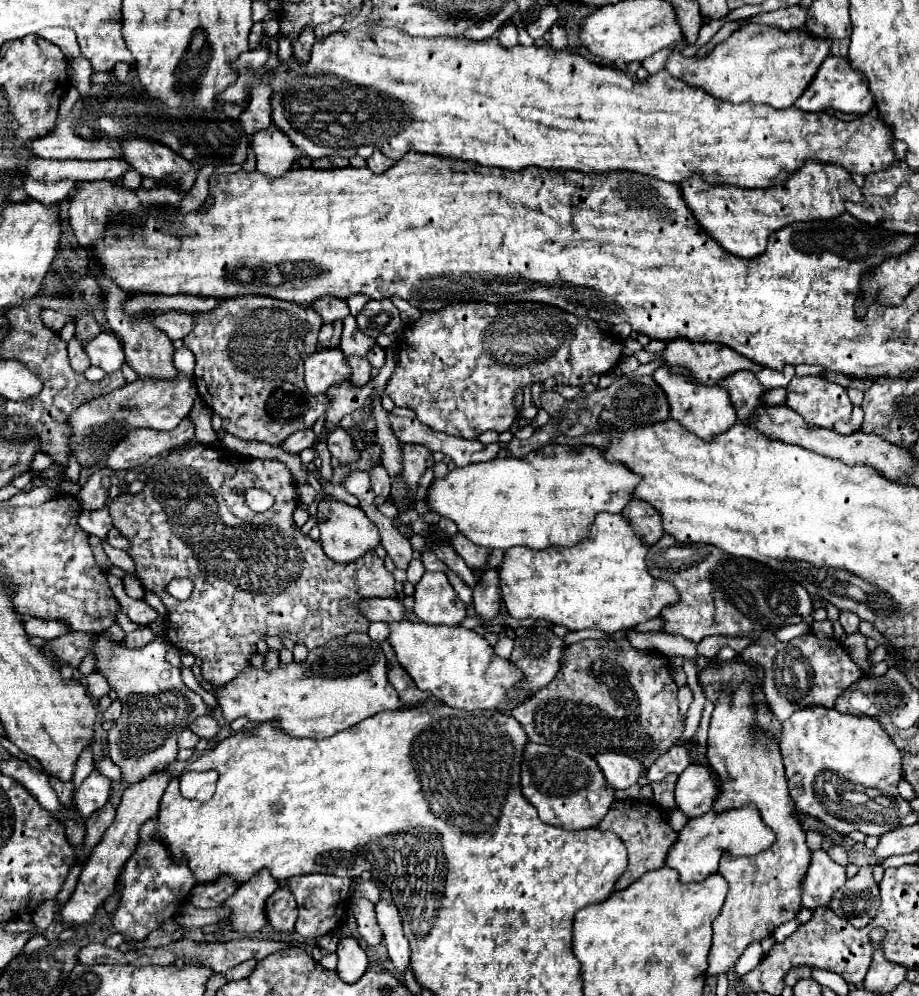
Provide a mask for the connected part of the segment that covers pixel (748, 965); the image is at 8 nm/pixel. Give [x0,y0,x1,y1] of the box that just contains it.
[734,943,764,977]

